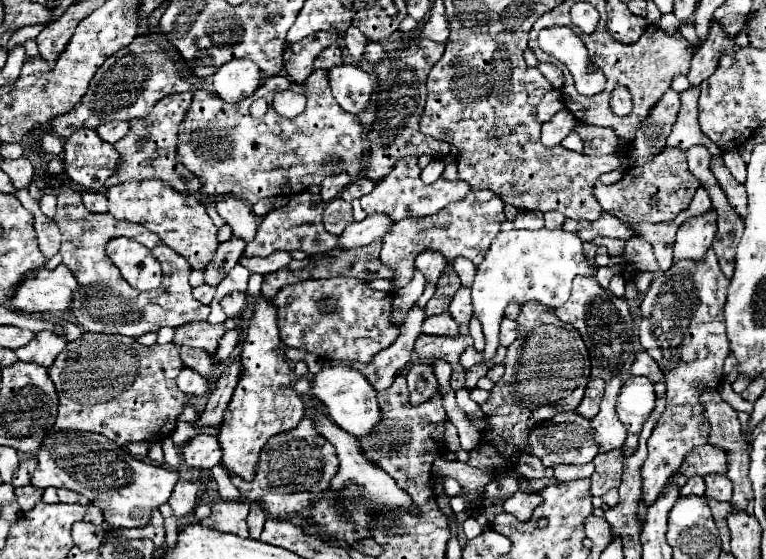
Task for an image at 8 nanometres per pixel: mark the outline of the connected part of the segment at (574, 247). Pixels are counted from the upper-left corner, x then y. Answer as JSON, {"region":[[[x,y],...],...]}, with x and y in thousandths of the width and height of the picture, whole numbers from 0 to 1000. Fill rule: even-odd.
{"region":[[[670,410],[654,413],[644,428],[631,470],[623,478],[620,506],[615,513],[617,564],[625,571],[636,610],[631,628],[631,649],[636,653],[636,660],[644,657],[641,649],[651,621],[651,578],[657,571],[659,549],[670,538],[704,538],[719,553],[731,549],[743,537],[751,492],[774,496],[777,478],[772,478],[766,460],[761,456],[761,431],[753,428],[753,420],[745,413]]]}

